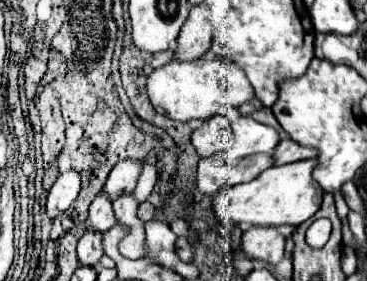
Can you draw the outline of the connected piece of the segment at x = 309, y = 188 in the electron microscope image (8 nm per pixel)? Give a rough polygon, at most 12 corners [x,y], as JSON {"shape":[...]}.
{"shape":[[316,159],[222,189],[224,227],[308,221],[322,203]]}

